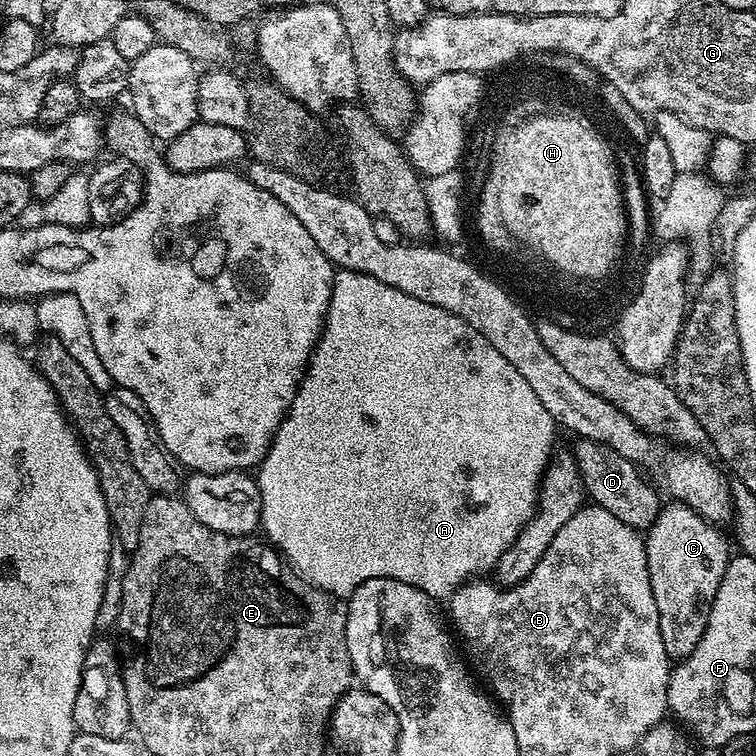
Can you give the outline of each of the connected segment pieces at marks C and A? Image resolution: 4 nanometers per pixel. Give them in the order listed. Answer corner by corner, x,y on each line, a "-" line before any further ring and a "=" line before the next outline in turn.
671,501
661,507
658,518
645,533
644,549
651,590
658,607
662,646
669,659
687,657
705,633
709,611
730,559
728,544
720,531
688,504
=
337,271
332,277
332,297
328,303
328,314
324,317
324,326
320,330
320,338
316,341
316,348
312,352
312,357
308,359
308,369
304,372
304,379
300,382
300,389
296,392
294,402
288,407
284,420
278,426
276,436
272,439
271,448
269,448
268,453
264,455
264,459
258,465
258,473
260,472
258,483
260,485
262,532
265,532
276,543
277,550
297,568
293,569
307,583
321,588
323,592
330,592
337,598
351,596
355,588
362,586
362,582
366,582
370,578
394,578
398,582
406,582
406,586
414,586
418,590
422,590
427,596
433,598
441,598
440,596
444,596
443,598
451,597
452,593
461,584
491,573
496,567
498,558
502,558
502,554
512,545
514,538
520,533
520,529
536,513
536,498
540,494
540,478
553,459
554,447
552,448
552,443
556,440
556,432
558,433
556,421
550,418
550,414
546,414
546,406
542,406
542,402
538,402
538,394
534,394
530,390
530,385
527,384
526,378
522,378
522,374
518,374
518,370
514,370
514,366
510,366
510,362
506,362
506,358
502,358
502,354
498,354
498,350
494,350
494,346
490,346
490,342
486,337
478,334
478,330
474,330
465,320
460,320
454,314
450,314
447,307
414,298
394,286
386,286
386,282
378,282
378,278
370,278
361,272

